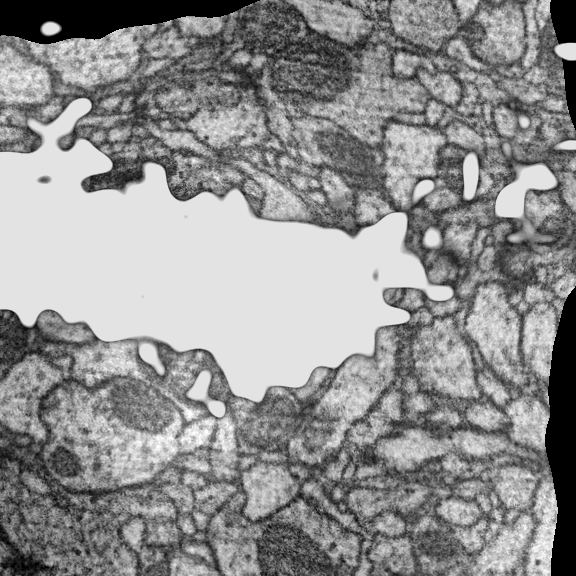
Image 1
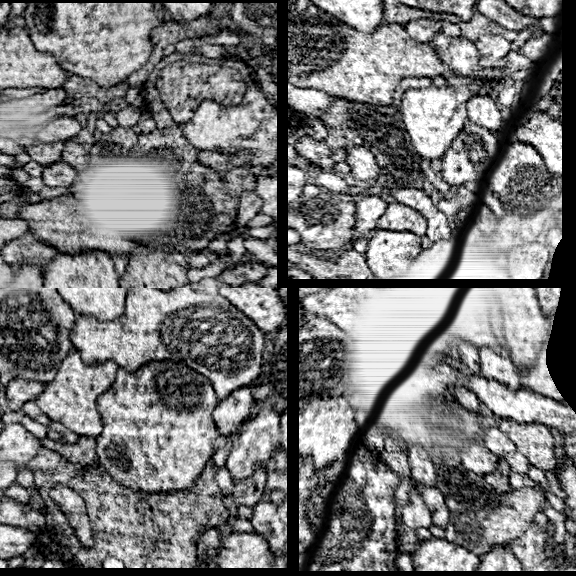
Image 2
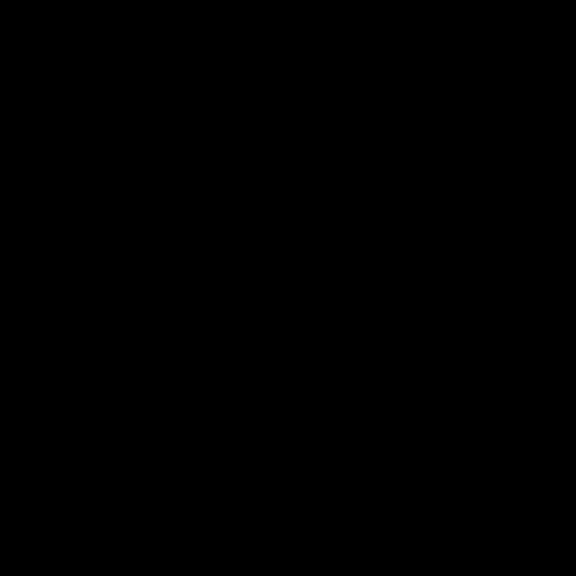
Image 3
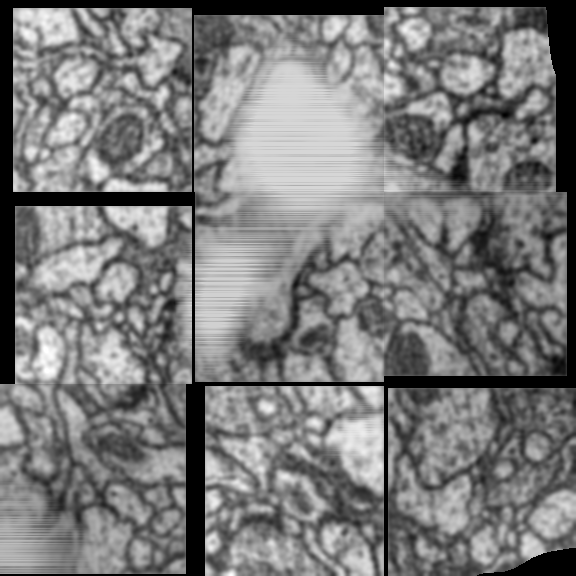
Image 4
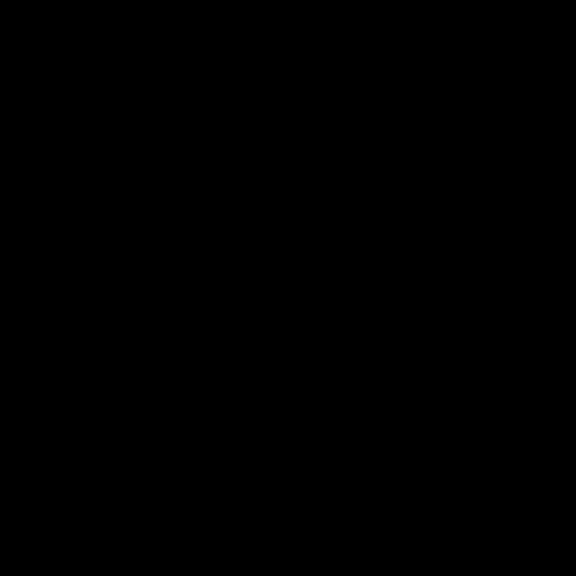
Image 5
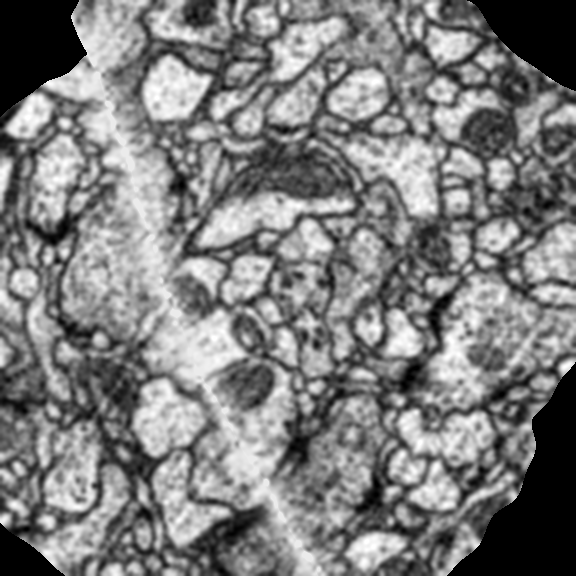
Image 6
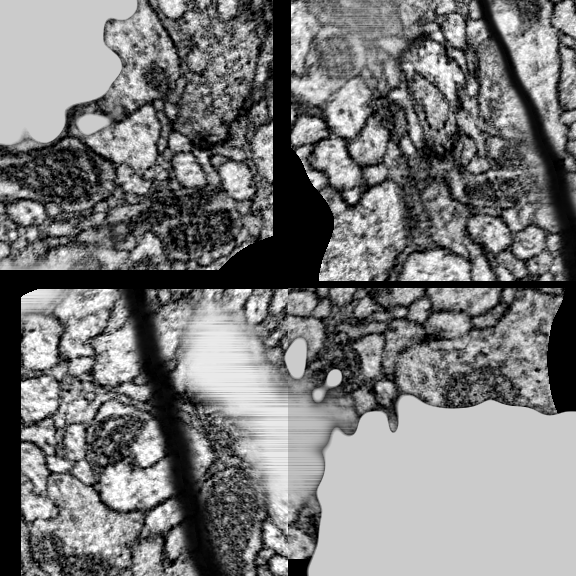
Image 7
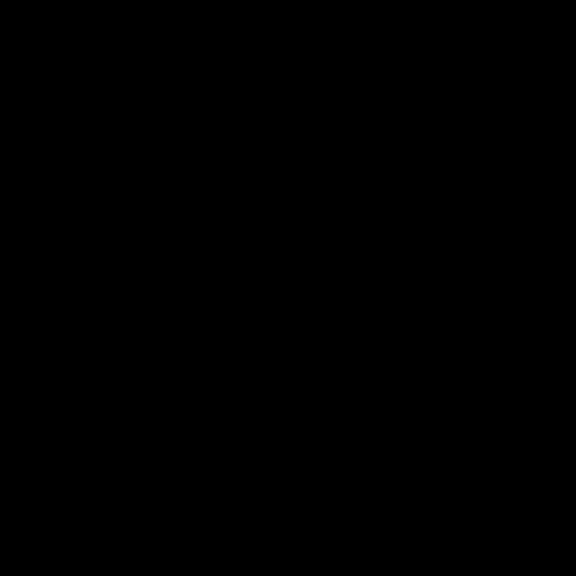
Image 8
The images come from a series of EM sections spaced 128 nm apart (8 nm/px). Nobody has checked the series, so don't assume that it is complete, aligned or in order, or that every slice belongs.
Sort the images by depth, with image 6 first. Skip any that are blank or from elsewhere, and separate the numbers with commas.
6, 4, 7, 1, 2

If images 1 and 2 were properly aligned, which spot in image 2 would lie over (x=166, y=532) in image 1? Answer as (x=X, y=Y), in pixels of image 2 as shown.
(x=215, y=527)

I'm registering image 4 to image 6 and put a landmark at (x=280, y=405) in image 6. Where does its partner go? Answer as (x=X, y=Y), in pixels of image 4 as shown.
(x=436, y=354)

